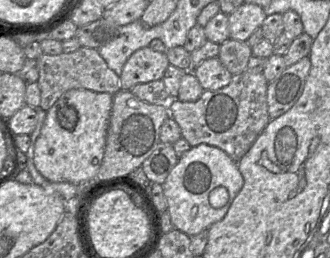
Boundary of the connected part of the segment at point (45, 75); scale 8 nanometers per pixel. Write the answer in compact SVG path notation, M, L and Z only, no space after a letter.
M81 46L71 53L41 54L36 62L39 71L37 83L41 94L39 107L46 112L62 94L71 89L88 89L111 95L121 90L120 77L109 68L105 60L99 55L98 49Z

